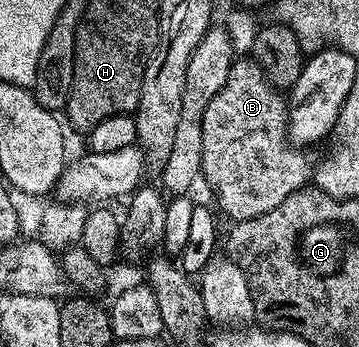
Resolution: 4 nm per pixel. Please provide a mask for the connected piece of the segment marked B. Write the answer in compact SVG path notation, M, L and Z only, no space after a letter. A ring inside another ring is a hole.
M240 57L235 60L230 69L230 77L226 77L226 85L222 85L222 89L218 89L218 93L214 97L214 101L210 101L210 105L206 105L206 117L202 117L202 172L203 182L208 182L210 190L216 194L215 206L225 211L232 218L232 221L241 219L253 219L254 217L262 217L262 213L270 213L270 209L274 209L278 205L282 205L282 201L286 201L286 197L290 197L290 193L294 193L300 187L305 186L310 179L310 163L303 159L296 150L293 149L288 139L280 139L280 119L287 119L286 106L280 100L281 92L273 87L268 77L261 70L260 64L251 57Z

